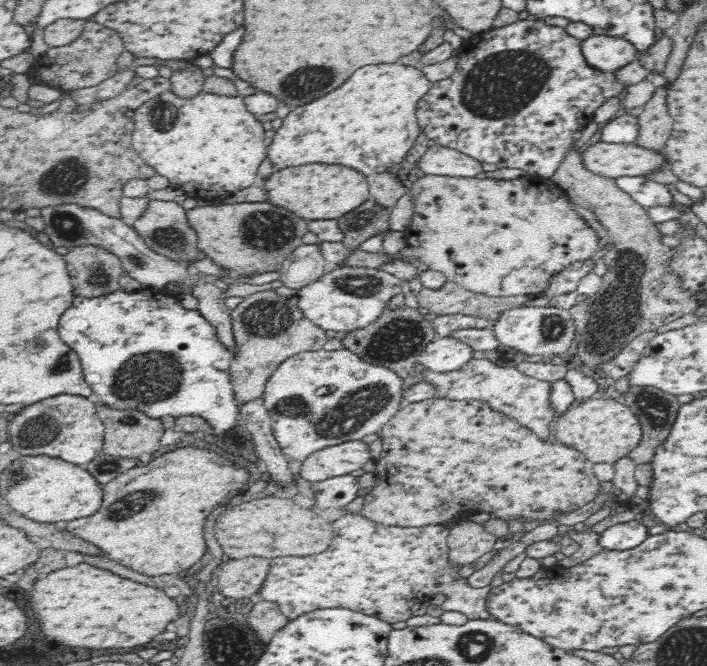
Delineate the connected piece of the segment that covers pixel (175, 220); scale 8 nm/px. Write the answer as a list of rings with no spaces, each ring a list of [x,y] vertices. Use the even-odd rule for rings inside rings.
[[[162,200],[148,201],[142,216],[131,222],[131,225],[144,238],[144,241],[150,245],[150,249],[160,254],[164,253],[166,257],[174,261],[188,264],[189,260],[193,261],[203,257],[197,247],[196,233],[187,225],[185,210],[181,204]]]

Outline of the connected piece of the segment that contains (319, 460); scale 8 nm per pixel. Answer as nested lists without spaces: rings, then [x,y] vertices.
[[[351,440],[314,452],[296,468],[301,478],[314,483],[352,474],[362,469],[369,460],[373,459],[368,444]]]

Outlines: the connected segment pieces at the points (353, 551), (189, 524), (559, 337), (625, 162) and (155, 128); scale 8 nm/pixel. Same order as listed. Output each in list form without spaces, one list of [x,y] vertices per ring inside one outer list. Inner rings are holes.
[[[345,511],[332,526],[334,526],[334,540],[326,552],[316,556],[286,556],[272,560],[270,572],[264,584],[258,589],[261,600],[277,604],[290,620],[318,609],[350,608],[366,612],[368,616],[378,617],[392,625],[394,622],[408,620],[411,617],[412,603],[442,592],[447,595],[446,601],[441,604],[443,611],[461,612],[471,620],[495,620],[494,615],[490,614],[486,607],[486,596],[490,593],[490,587],[483,589],[470,587],[467,580],[458,579],[458,568],[449,563],[447,538],[451,528],[447,528],[448,525],[410,528],[384,526],[362,517],[361,514]]]
[[[178,448],[168,452],[152,462],[120,474],[112,482],[104,486],[104,500],[100,508],[92,515],[77,520],[69,520],[66,524],[68,533],[82,538],[101,550],[102,554],[110,554],[108,560],[120,562],[122,566],[146,574],[183,574],[190,572],[192,564],[196,564],[206,552],[204,543],[204,522],[206,516],[222,502],[234,498],[242,487],[247,487],[248,474],[244,468],[234,468],[232,462],[222,460],[214,452],[204,452],[200,448]]]
[[[525,305],[504,311],[492,326],[496,340],[504,349],[518,350],[527,356],[561,356],[573,359],[576,343],[576,325],[567,310],[558,307],[532,307]]]
[[[596,142],[582,151],[586,170],[605,176],[646,176],[656,172],[666,161],[664,155],[630,144],[610,144]]]
[[[168,91],[147,100],[134,111],[135,130],[131,136],[131,146],[144,162],[160,176],[164,176],[170,185],[183,187],[189,195],[201,194],[210,199],[214,196],[224,196],[222,192],[235,193],[236,190],[244,190],[256,182],[256,172],[260,164],[266,160],[267,148],[264,142],[269,140],[264,140],[262,122],[246,110],[241,95],[224,97],[200,92],[194,98],[178,98],[173,92]]]

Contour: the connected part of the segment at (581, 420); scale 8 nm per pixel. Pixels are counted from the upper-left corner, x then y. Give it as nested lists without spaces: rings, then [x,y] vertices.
[[[586,400],[578,407],[571,407],[554,421],[558,442],[586,456],[592,463],[609,463],[614,465],[638,447],[642,436],[641,426],[628,406],[622,406],[616,400]]]

